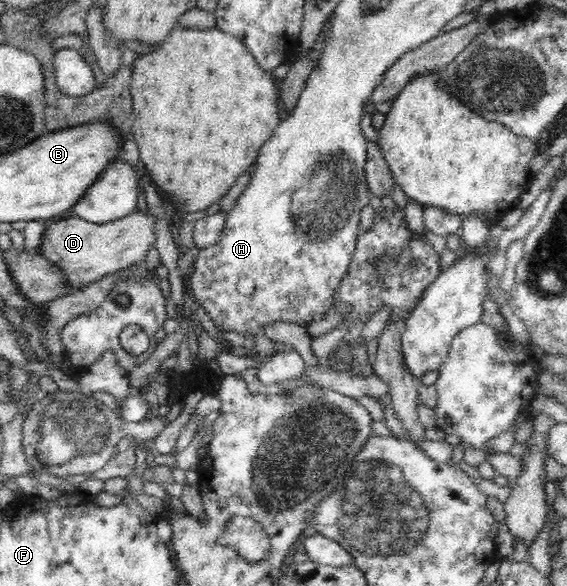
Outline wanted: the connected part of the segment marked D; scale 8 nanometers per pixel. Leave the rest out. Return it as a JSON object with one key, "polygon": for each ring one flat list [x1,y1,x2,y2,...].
{"polygon":[[135,209,131,215,109,223,89,223,76,216,52,223,43,234,38,252,62,271,72,289,84,287,121,269,145,260,155,242,156,218,148,211]]}

